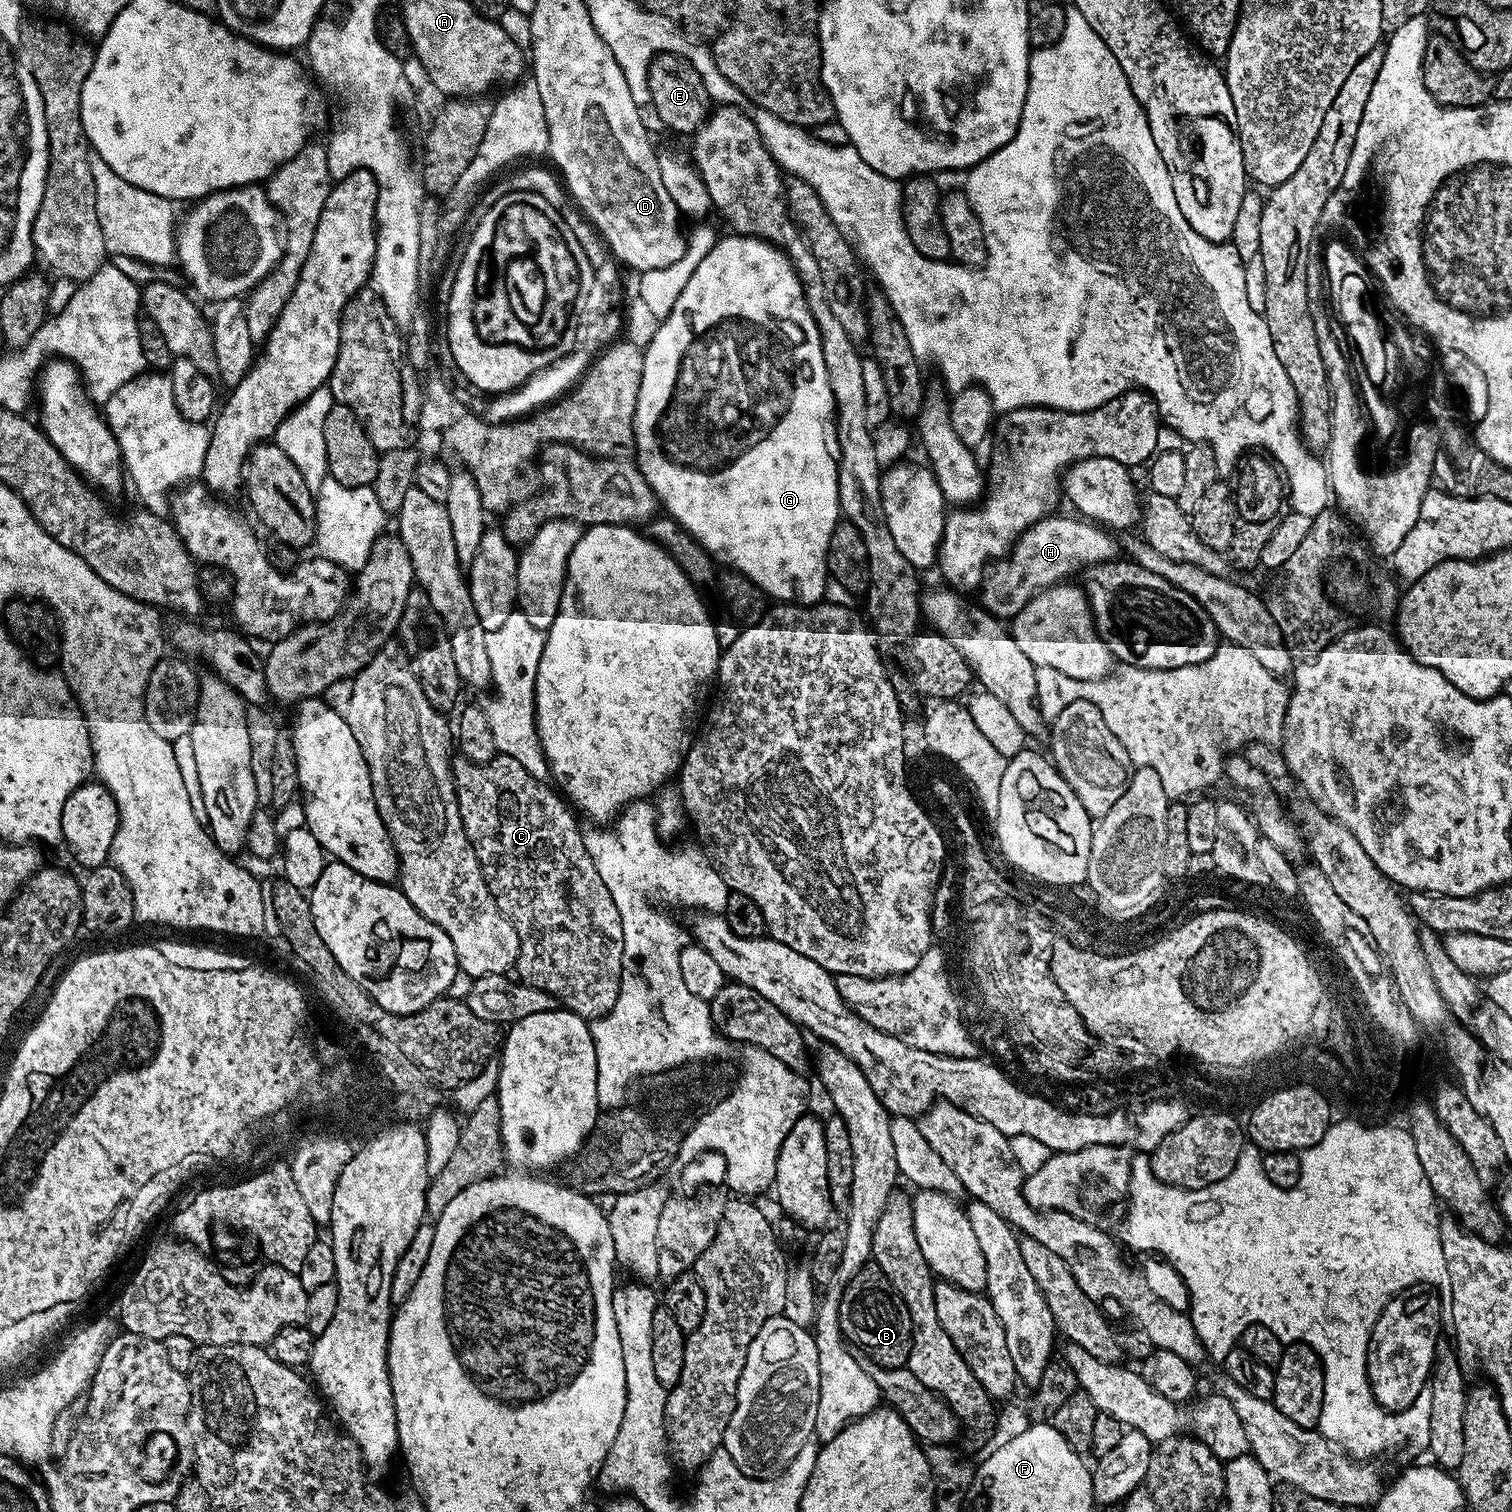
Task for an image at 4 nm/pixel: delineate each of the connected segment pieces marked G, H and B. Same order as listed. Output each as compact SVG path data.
M721 235L706 258L698 262L698 270L690 274L690 282L686 282L686 290L682 290L678 302L674 302L674 310L657 323L654 338L643 349L642 386L638 390L638 406L634 414L634 460L646 482L650 482L659 507L685 528L713 560L750 578L750 582L759 586L773 601L805 606L818 604L825 599L824 588L830 579L830 534L842 516L838 502L837 457L833 452L836 448L836 403L834 394L830 394L830 378L826 378L826 362L822 362L822 338L808 309L802 282L787 254L770 241L756 236L727 235Z
M1049 514L1037 524L1031 524L1019 538L1006 558L999 561L996 569L989 571L982 581L984 600L982 607L997 618L1013 618L1032 596L1041 589L1051 588L1069 579L1071 572L1117 559L1116 540L1111 531L1083 518Z
M865 1266L844 1287L840 1299L840 1329L853 1349L865 1352L872 1364L883 1368L905 1367L912 1349L910 1314L881 1268Z

